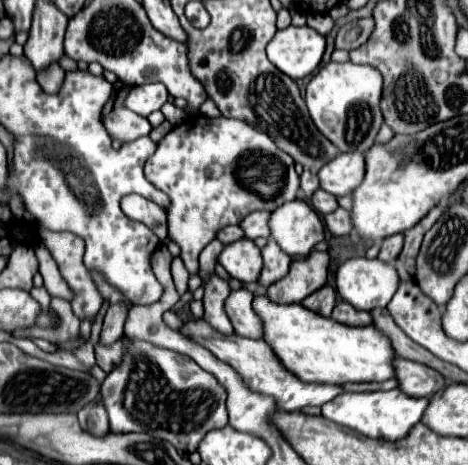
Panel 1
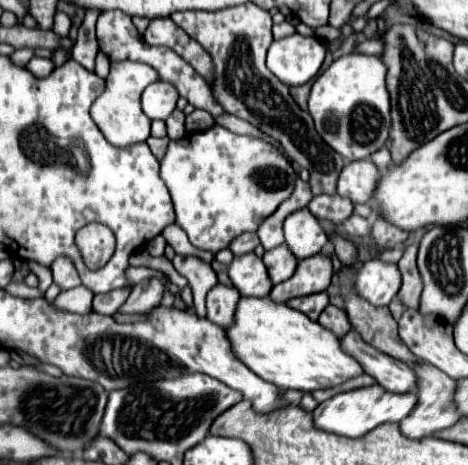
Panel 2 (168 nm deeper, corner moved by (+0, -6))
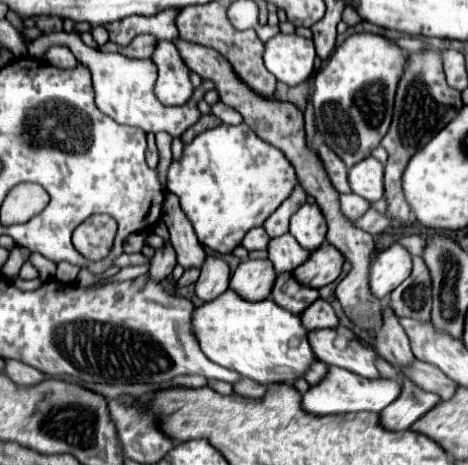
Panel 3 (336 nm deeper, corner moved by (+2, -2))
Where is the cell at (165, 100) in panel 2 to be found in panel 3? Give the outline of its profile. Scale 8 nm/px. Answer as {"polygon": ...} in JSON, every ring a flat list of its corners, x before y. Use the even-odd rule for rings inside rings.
{"polygon":[[160,41,152,61,158,67,158,81,156,81,156,97,164,105,182,105,192,97,192,83,188,79,188,67,178,53,178,47,172,41]]}

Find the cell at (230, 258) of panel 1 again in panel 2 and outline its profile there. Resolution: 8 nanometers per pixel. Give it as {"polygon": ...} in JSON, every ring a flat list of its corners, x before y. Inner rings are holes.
{"polygon":[[254,253,234,257,234,261,228,265,228,277,242,297,266,297,272,289,266,267]]}

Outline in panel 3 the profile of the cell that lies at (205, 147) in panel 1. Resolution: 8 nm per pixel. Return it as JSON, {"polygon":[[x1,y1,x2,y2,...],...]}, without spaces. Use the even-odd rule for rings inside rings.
{"polygon":[[246,123,220,125,204,131,184,147,182,159,172,161,168,169,168,191,180,197,180,205,190,219,198,241,216,253,232,253,250,229,262,225,268,215,274,213,278,205,290,197,296,183,298,177,286,155,276,147,270,147,270,143,266,143,264,139,258,139,258,135,254,135,254,131]]}

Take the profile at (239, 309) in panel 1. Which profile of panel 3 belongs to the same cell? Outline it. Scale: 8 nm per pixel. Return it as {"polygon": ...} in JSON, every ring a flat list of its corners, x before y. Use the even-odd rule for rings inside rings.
{"polygon":[[206,257,206,261,200,267,200,277,196,281,196,295,202,301,216,299,222,291,228,289,230,281,230,267,220,257]]}

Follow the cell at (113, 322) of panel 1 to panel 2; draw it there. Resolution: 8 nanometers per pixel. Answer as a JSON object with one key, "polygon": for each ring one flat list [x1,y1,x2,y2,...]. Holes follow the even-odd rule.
{"polygon":[[148,279,132,287,126,303,118,309,120,313,126,315,144,315,156,309,162,301,164,295,164,285,158,279]]}

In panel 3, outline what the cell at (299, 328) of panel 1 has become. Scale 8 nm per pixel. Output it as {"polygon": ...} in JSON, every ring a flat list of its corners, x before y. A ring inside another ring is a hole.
{"polygon":[[226,289,218,299,212,299,210,303,202,303,200,307,194,307,194,335,198,339,198,345,202,347,202,353,208,359,212,359,214,363,226,369,234,369,238,375,248,377,260,385,292,383,294,379,304,377,308,365,316,361,310,343,306,339,306,329,302,327,298,315,278,307,272,299,264,299,258,303,244,301,232,289]]}

